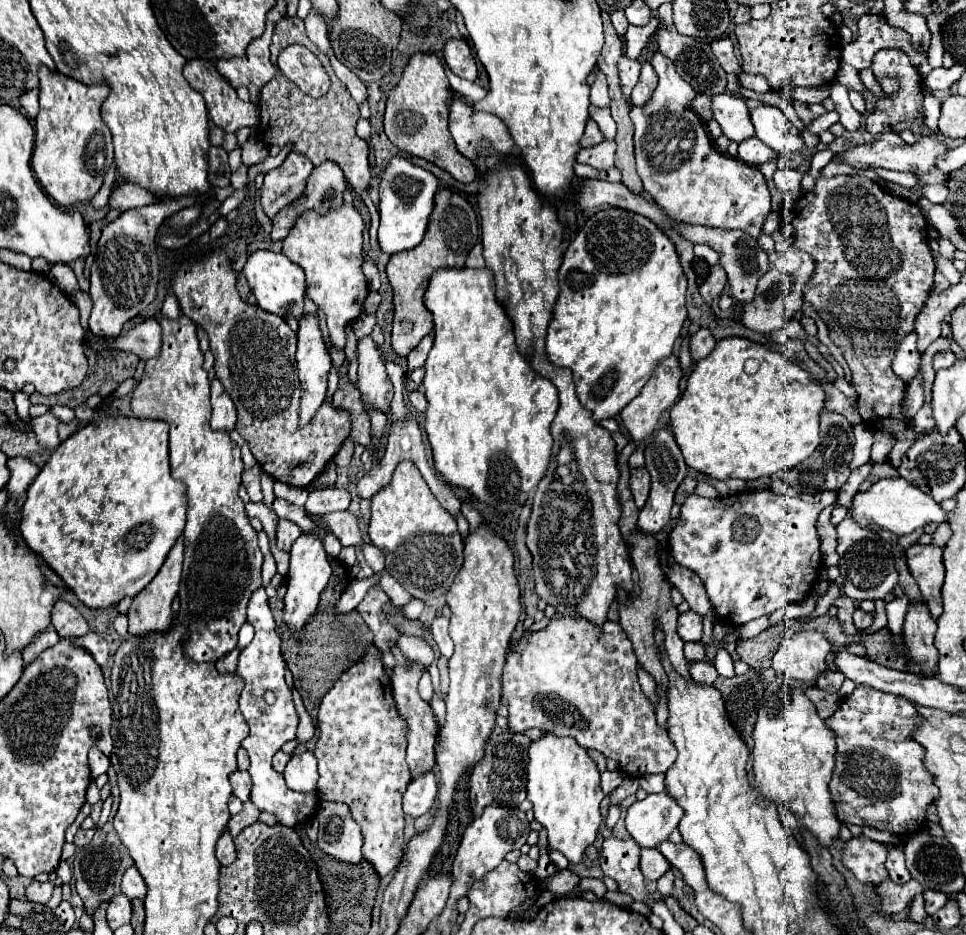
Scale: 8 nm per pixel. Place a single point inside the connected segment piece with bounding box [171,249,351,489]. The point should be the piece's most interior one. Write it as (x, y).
(243, 338)

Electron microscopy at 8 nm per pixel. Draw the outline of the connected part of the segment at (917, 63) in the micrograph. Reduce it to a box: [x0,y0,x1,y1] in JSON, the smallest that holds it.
[843,15,931,79]

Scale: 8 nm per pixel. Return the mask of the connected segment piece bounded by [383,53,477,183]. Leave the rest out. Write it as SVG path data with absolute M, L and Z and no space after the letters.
M415 53L411 55L399 83L389 91L385 107L385 135L401 151L423 157L437 167L451 173L459 183L471 183L477 171L467 157L457 153L447 129L447 113L451 101L451 87L445 75L445 67L435 53Z

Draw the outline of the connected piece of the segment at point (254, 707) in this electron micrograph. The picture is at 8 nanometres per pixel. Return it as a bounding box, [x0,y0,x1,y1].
[237,589,317,827]

